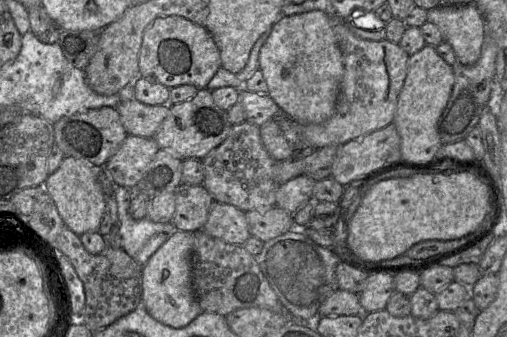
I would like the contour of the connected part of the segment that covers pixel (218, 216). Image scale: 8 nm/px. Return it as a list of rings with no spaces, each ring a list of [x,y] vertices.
[[[217,201],[211,206],[208,219],[201,230],[211,237],[236,245],[243,245],[251,236],[246,212]]]

